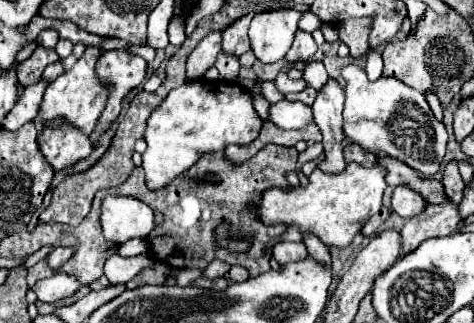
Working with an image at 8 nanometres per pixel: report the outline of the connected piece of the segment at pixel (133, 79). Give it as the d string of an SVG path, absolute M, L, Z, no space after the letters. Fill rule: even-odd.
M115 49L115 51L107 51L101 55L99 59L99 77L111 85L111 93L109 93L109 101L107 107L103 109L95 131L91 133L91 143L95 145L97 137L113 123L113 119L119 115L121 111L121 99L133 89L137 87L147 73L147 61L127 53L125 49Z

